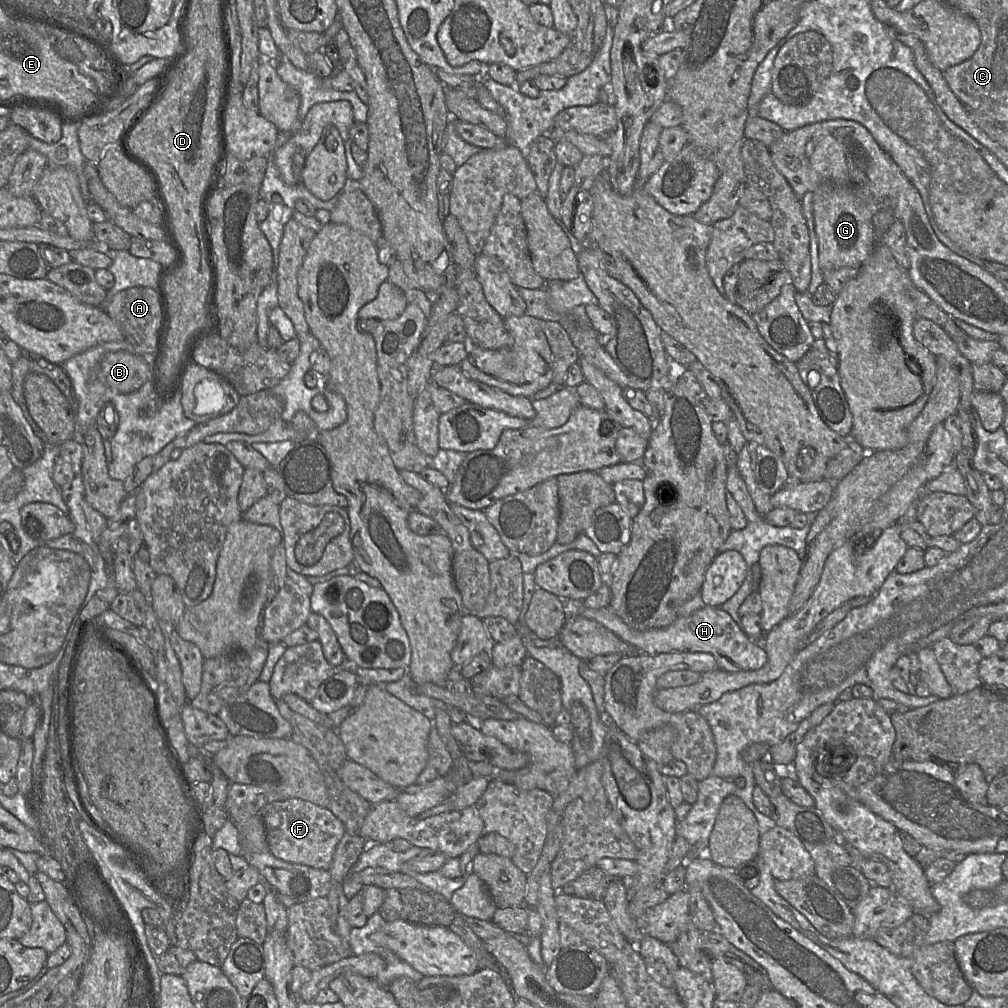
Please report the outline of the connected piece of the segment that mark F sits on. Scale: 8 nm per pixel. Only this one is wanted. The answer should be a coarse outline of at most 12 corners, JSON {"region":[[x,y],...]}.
{"region":[[291,798],[260,812],[269,851],[328,870],[344,824]]}

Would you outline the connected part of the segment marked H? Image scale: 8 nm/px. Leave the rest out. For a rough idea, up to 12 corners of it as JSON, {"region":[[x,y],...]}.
{"region":[[568,602],[638,653],[711,654],[718,669],[758,670],[762,638],[747,636],[719,607],[668,627],[631,629],[610,606]]}

